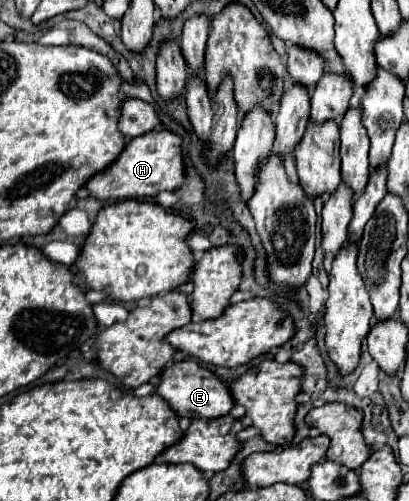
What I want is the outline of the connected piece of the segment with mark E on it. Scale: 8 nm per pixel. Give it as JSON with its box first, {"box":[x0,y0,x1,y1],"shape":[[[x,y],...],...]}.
{"box":[157,360,235,420],"shape":[[[183,360],[179,364],[169,364],[161,374],[157,394],[163,396],[179,416],[185,416],[185,418],[213,420],[213,418],[227,416],[229,410],[235,406],[233,394],[227,388],[227,384],[223,384],[211,370],[203,368],[195,360]]]}

